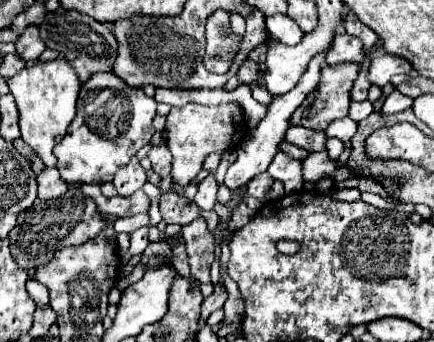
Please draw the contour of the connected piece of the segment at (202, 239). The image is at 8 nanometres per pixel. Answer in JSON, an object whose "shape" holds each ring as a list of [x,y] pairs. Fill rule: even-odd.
{"shape":[[[199,217],[191,225],[185,225],[181,235],[183,235],[185,245],[187,245],[191,275],[201,283],[209,283],[211,281],[209,279],[211,265],[217,261],[217,257],[215,257],[217,243],[215,243],[213,233],[209,231],[205,219]]]}

